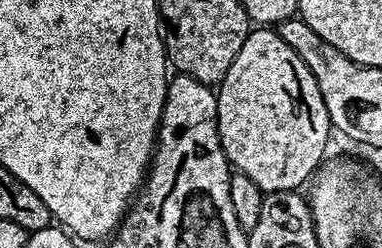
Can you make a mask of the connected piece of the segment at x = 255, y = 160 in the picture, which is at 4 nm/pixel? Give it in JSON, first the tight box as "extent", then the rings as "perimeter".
{"extent":[216,27,331,193],"perimeter":[[[257,27],[249,32],[247,39],[243,43],[243,47],[239,47],[239,55],[235,55],[235,63],[231,63],[231,67],[227,67],[227,75],[221,81],[216,94],[217,130],[221,136],[221,146],[225,152],[225,158],[227,158],[230,166],[236,172],[251,178],[255,182],[255,187],[259,187],[262,193],[300,190],[302,188],[300,185],[305,180],[306,184],[314,176],[315,171],[321,168],[327,157],[325,148],[329,145],[329,133],[331,134],[329,116],[327,115],[327,107],[323,103],[323,95],[319,95],[319,87],[315,83],[315,75],[311,75],[307,63],[303,63],[303,59],[299,59],[299,55],[295,51],[291,51],[291,47],[287,47],[287,43],[283,43],[283,39],[272,28]]]}

